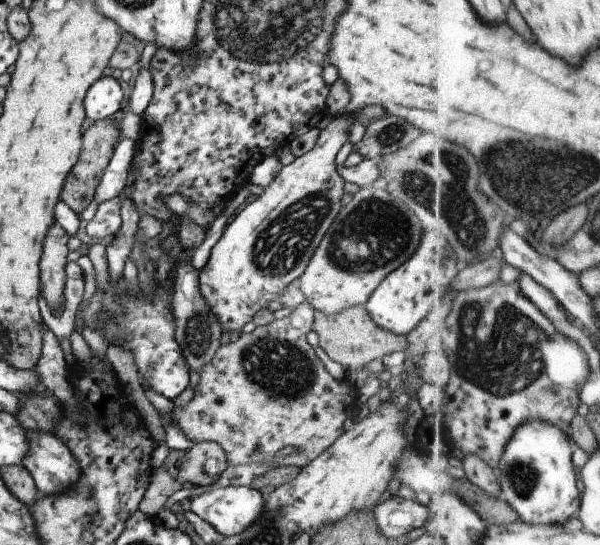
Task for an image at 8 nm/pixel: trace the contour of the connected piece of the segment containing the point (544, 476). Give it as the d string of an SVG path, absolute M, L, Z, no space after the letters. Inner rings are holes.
M535 419L517 427L501 459L501 485L505 499L519 513L519 521L565 526L576 520L583 493L577 487L580 474L573 463L574 452L572 435L557 425Z

